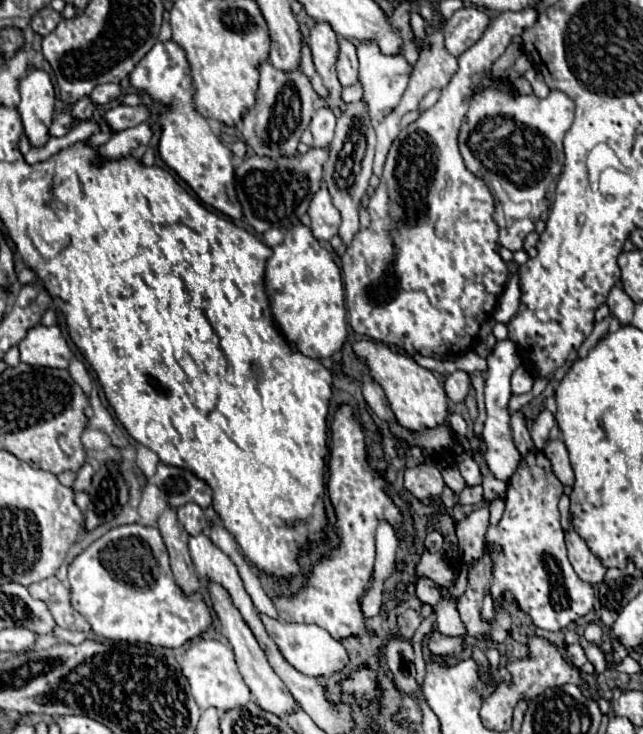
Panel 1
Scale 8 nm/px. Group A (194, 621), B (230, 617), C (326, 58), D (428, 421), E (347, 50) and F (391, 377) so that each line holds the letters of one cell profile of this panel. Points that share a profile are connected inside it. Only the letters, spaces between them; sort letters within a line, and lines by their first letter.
A
B
C
D F
E

